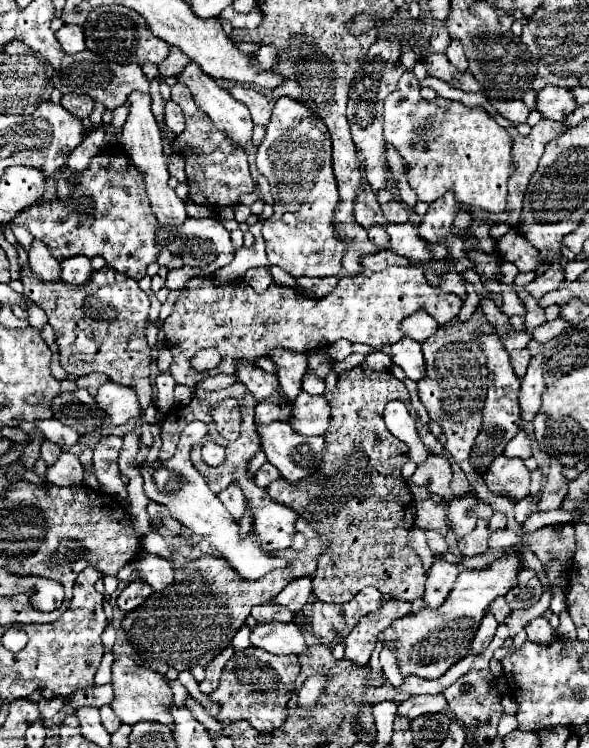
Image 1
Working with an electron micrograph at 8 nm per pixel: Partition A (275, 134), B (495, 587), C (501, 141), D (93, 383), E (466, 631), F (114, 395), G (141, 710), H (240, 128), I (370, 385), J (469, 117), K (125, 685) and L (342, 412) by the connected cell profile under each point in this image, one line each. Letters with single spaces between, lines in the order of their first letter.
A
B E
C J
D
F
G K
H
I L

